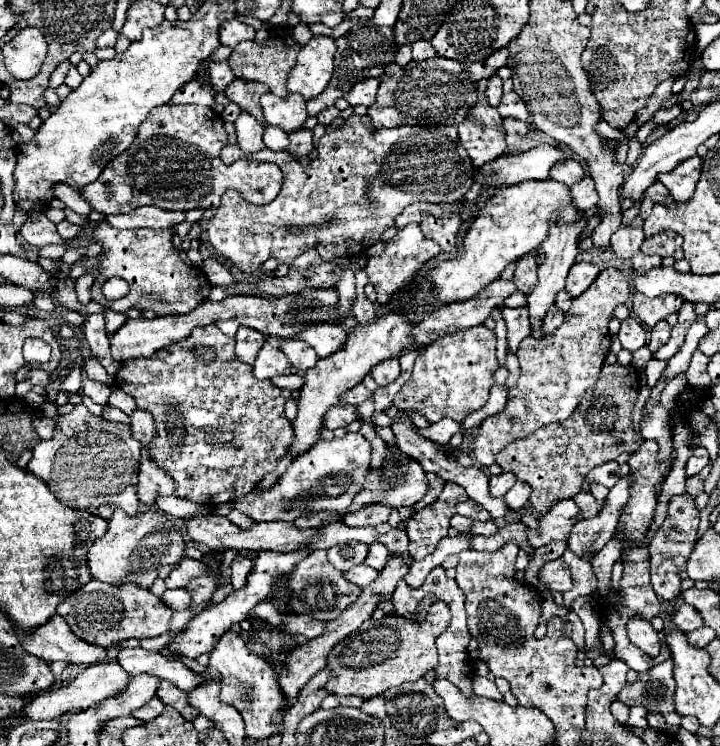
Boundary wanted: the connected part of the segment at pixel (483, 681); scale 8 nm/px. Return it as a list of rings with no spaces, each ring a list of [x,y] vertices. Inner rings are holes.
[[[479,675],[473,679],[473,693],[481,695],[481,697],[487,697],[487,699],[497,699],[497,701],[503,699],[503,695],[499,693],[495,681],[491,681],[487,677],[479,677]]]

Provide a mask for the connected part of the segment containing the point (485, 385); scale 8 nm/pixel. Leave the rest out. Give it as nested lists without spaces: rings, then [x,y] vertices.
[[[485,325],[445,335],[437,343],[423,349],[423,353],[415,359],[413,375],[395,395],[393,405],[405,413],[417,411],[429,423],[437,423],[443,417],[451,417],[461,423],[463,417],[481,409],[489,399],[489,391],[495,383],[493,375],[499,367],[495,343],[495,333]]]

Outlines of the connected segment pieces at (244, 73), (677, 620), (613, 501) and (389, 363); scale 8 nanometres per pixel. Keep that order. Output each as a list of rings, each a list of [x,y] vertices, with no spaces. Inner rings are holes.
[[[279,25],[279,27],[271,27],[269,31],[275,31],[269,35],[269,39],[265,39],[265,43],[257,43],[257,41],[243,41],[239,43],[231,57],[229,57],[229,67],[233,69],[235,77],[239,79],[247,79],[247,81],[259,81],[259,83],[265,83],[269,87],[269,91],[273,95],[279,95],[279,97],[285,97],[287,95],[287,75],[289,71],[293,69],[295,65],[295,57],[301,49],[301,45],[289,35],[291,33],[291,27],[287,25]],[[277,31],[285,31],[285,39],[277,33]]]
[[[683,603],[683,605],[675,611],[675,615],[673,615],[673,623],[675,623],[677,629],[689,633],[689,631],[695,631],[695,629],[703,627],[703,617],[701,617],[699,611],[695,611],[691,605]]]
[[[623,477],[609,491],[609,497],[605,499],[605,505],[599,515],[593,519],[583,519],[573,527],[571,537],[567,541],[569,549],[579,557],[585,553],[599,553],[615,533],[619,511],[623,503],[627,503],[627,497],[629,497],[629,477]]]
[[[387,359],[383,363],[377,363],[373,369],[371,369],[371,377],[375,379],[377,385],[389,385],[393,383],[401,373],[401,367],[399,367],[399,359]]]

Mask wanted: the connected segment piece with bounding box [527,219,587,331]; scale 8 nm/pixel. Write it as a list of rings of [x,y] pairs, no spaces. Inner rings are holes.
[[[581,219],[577,223],[571,223],[571,225],[557,225],[553,223],[551,225],[551,231],[549,231],[549,237],[543,241],[541,249],[545,253],[545,261],[543,265],[539,265],[539,281],[537,281],[537,287],[535,291],[531,291],[527,295],[527,307],[529,307],[529,319],[531,319],[531,331],[537,331],[541,325],[543,325],[543,315],[547,315],[549,307],[555,303],[555,295],[557,291],[561,291],[565,287],[565,279],[567,279],[567,273],[571,269],[571,265],[575,263],[575,257],[577,257],[577,235],[585,229],[587,225],[587,219]]]

